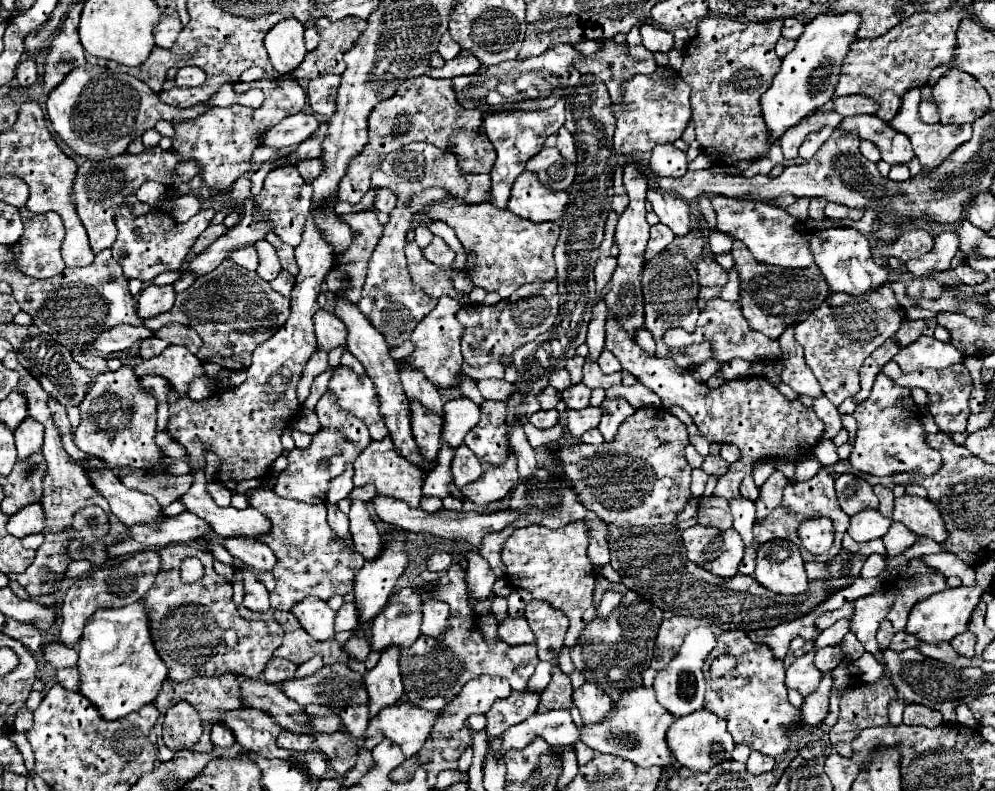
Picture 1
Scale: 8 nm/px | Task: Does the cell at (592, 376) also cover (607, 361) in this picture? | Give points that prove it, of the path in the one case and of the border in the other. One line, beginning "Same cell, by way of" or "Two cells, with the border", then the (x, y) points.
Two cells, with the border (597, 361), (597, 364), (599, 364), (601, 370), (605, 374), (620, 372)

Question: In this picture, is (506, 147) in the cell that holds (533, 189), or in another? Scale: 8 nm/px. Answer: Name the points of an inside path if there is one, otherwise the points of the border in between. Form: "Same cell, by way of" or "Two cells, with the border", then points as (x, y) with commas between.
Two cells, with the border (507, 207), (513, 184), (515, 183), (515, 180), (518, 179), (518, 177), (521, 175), (521, 172), (524, 172), (526, 169)

